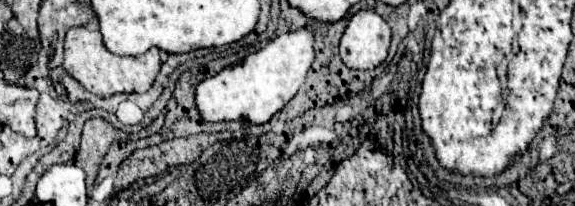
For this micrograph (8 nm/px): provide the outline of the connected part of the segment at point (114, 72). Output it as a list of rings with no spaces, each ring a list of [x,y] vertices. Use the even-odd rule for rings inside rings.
[[[72,27],[68,29],[64,41],[64,69],[84,89],[104,99],[116,93],[146,93],[160,73],[160,51],[154,47],[138,57],[120,57],[104,47],[100,31]]]

